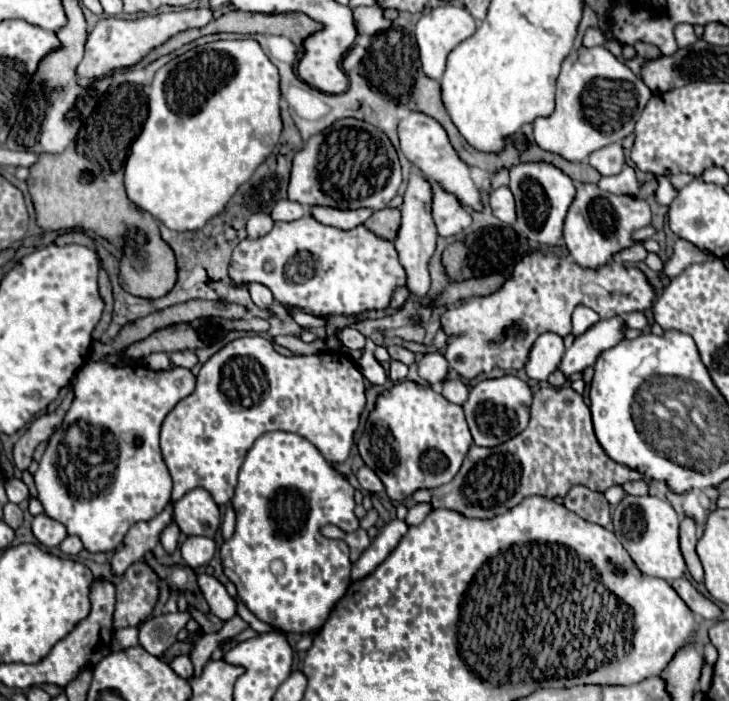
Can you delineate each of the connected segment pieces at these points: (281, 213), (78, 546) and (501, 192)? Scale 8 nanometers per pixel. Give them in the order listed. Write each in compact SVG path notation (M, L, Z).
M283 200L283 202L277 202L277 204L275 204L275 208L273 208L273 212L271 212L271 218L273 218L275 222L279 222L279 220L283 220L283 222L293 222L293 220L303 218L303 214L305 214L305 210L303 210L301 204L291 202L291 200Z
M67 536L67 538L61 542L59 548L61 548L65 554L75 556L75 554L79 554L79 552L83 550L83 542L81 542L77 536Z
M501 186L501 188L491 192L489 206L491 206L493 214L501 222L505 222L505 224L515 222L515 200L513 200L513 194L511 194L511 190L507 186Z

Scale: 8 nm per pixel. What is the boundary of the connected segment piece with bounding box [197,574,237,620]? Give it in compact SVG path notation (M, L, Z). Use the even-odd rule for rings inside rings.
M199 574L199 588L211 608L211 614L215 614L217 618L221 620L229 620L233 618L237 612L235 612L235 600L227 594L225 586L215 578L215 576L209 576L209 574Z

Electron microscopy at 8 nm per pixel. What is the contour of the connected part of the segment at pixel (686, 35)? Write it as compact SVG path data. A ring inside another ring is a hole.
M677 24L677 26L675 26L675 38L677 38L677 44L679 44L681 48L683 48L683 46L691 46L691 42L697 40L691 24Z

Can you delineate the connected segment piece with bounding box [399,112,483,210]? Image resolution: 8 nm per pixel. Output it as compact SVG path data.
M411 112L405 120L399 122L399 140L401 140L401 150L407 156L409 162L419 166L423 174L427 174L429 180L439 184L445 192L453 194L461 206L469 210L483 210L483 200L479 194L479 188L469 176L469 166L457 156L455 148L451 146L445 128L431 116L423 112Z

